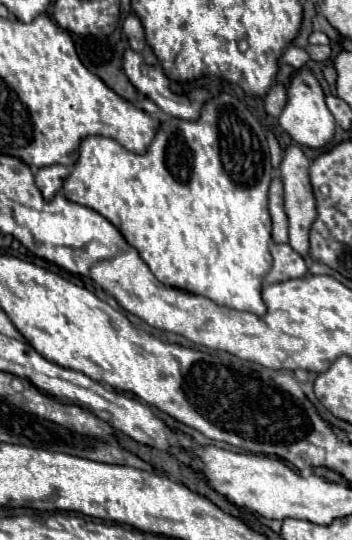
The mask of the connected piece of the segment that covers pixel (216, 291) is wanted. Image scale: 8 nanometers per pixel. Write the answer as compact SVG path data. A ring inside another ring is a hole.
M221 93L205 103L199 121L165 119L145 155L131 153L109 137L83 139L79 161L63 183L63 195L113 223L163 285L203 295L237 311L265 315L261 285L273 263L269 253L269 183L271 161L263 127L237 97Z

